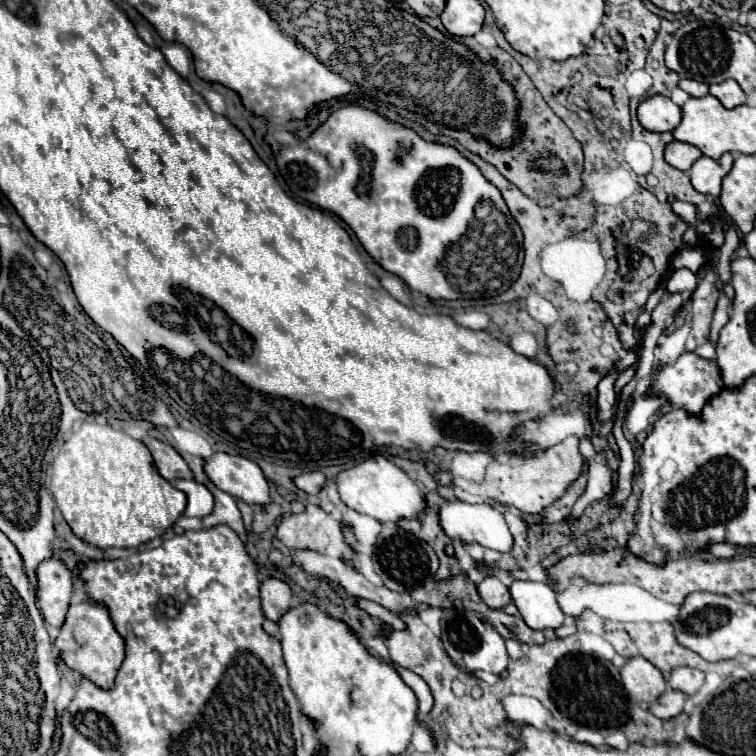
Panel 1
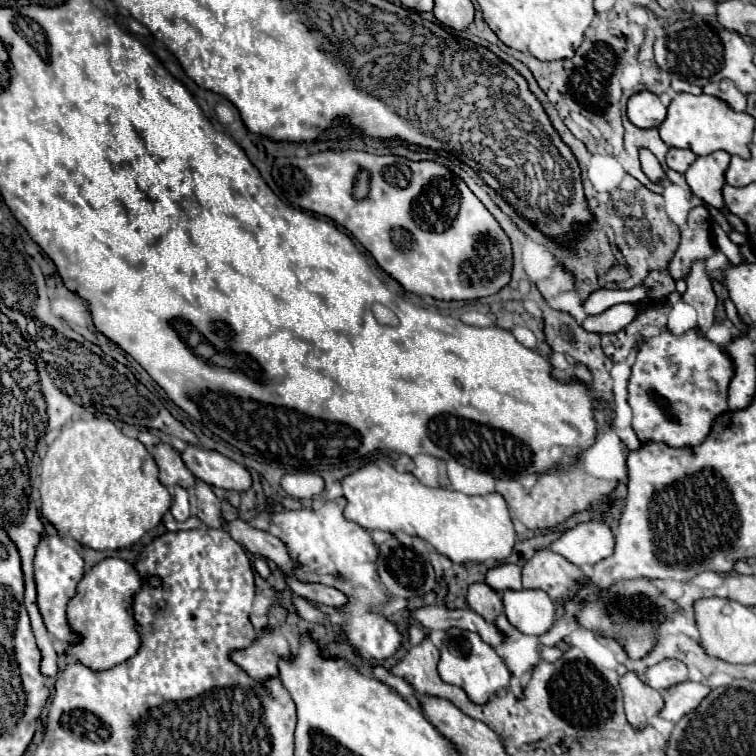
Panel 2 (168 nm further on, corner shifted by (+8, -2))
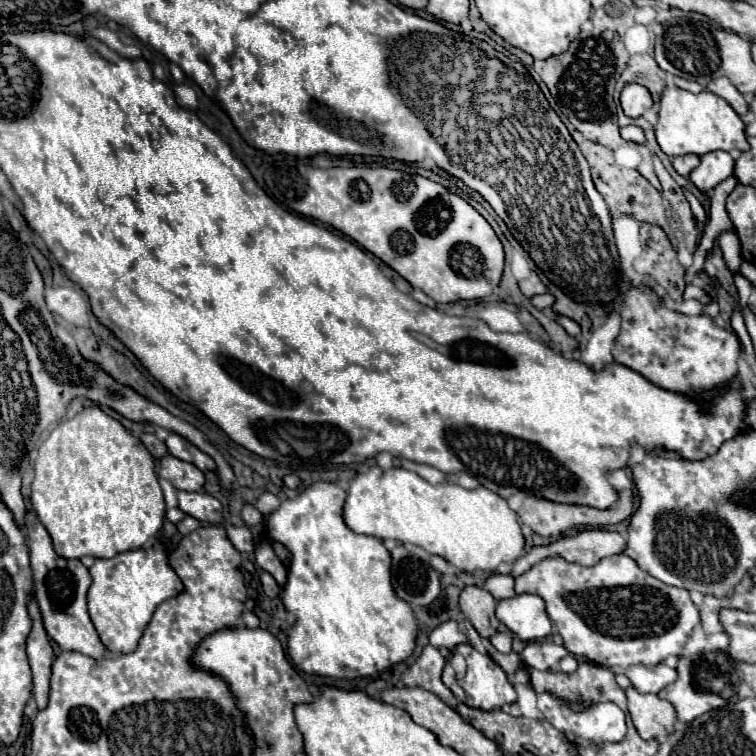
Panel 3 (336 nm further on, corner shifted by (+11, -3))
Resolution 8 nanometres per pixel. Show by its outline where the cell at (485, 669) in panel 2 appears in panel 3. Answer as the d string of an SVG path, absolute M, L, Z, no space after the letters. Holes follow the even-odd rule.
M458 645L456 647L456 653L464 655L466 657L466 663L468 663L468 673L462 681L456 679L454 675L454 669L452 665L448 663L444 667L444 675L442 675L442 681L444 685L468 707L474 707L474 709L482 709L482 711L494 711L494 709L500 709L502 705L510 705L516 701L516 691L514 687L508 683L506 679L506 673L502 671L502 667L498 663L494 663L488 655L482 655L480 651L476 651L472 645Z

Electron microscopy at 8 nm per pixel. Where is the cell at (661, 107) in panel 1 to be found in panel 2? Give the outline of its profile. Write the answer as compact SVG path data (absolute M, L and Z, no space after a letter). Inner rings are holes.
M643 90L629 98L627 102L627 118L637 128L657 128L667 116L667 108L661 104L657 94Z

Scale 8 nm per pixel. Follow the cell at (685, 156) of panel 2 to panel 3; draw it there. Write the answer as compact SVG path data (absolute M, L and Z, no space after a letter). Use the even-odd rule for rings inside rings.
M680 155L680 157L672 159L672 165L682 177L688 177L690 171L700 165L700 157L698 155Z

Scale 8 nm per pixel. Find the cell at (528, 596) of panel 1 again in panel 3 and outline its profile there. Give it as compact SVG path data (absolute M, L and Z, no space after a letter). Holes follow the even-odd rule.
M522 593L498 601L496 617L522 641L540 641L552 631L552 621L538 595Z

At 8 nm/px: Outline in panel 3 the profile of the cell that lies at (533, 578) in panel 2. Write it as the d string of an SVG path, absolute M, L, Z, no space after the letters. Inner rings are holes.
M612 555L600 559L596 565L584 567L570 563L564 557L548 557L534 565L524 575L516 577L516 593L540 595L546 603L546 613L550 621L558 627L558 633L564 639L564 647L572 655L586 657L590 663L602 667L628 667L628 665L658 665L664 663L670 655L678 657L692 635L694 627L700 623L700 613L694 607L690 593L672 585L664 585L656 577L648 575L636 565L628 555Z

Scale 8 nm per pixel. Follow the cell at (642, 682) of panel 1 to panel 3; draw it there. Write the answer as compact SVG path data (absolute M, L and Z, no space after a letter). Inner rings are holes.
M634 687L626 689L628 711L642 739L666 737L674 731L676 711L658 695L642 695Z

